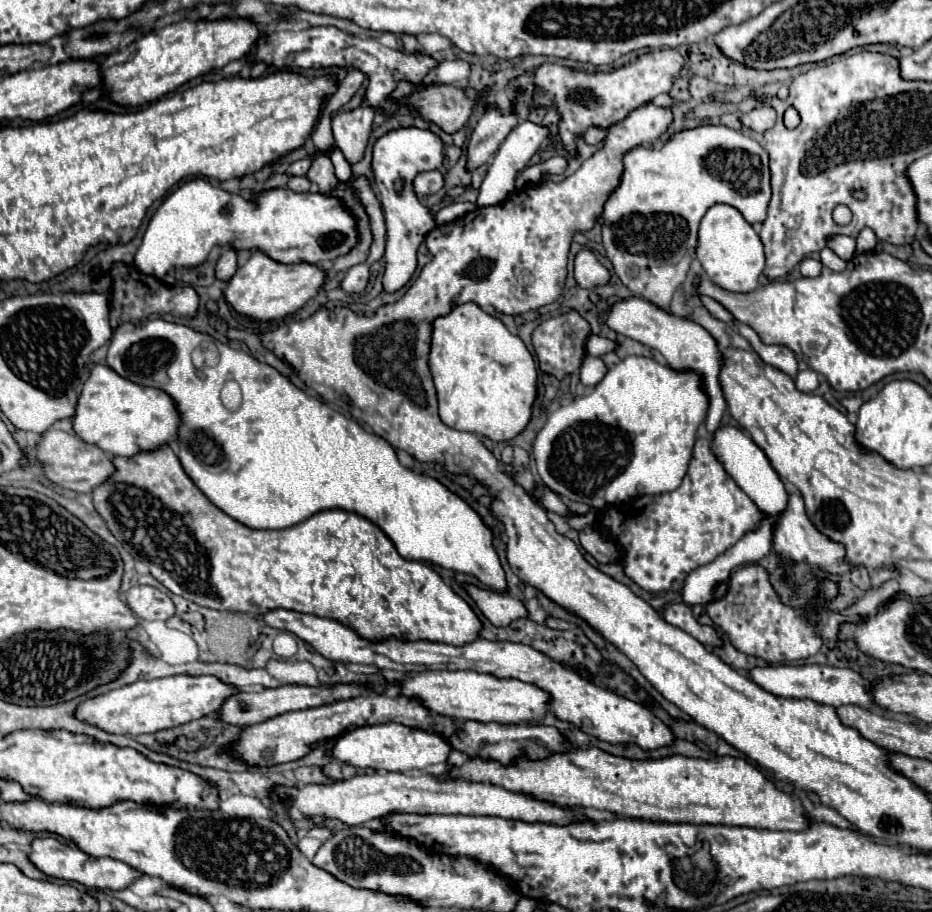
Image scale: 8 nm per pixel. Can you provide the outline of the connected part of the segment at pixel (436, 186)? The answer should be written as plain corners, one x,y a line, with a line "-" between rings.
438,169
420,173
420,175
416,175
416,179
414,179
414,191
416,191
420,197
432,195
432,193
440,191
442,187
444,187
444,177
442,177
442,173
440,173

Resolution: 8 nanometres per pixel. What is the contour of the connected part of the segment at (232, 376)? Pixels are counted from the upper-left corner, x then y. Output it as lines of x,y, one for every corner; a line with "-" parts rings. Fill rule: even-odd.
162,319
118,325
108,347
106,363
120,377
138,385
162,389
176,401
182,417
178,429
178,457
184,471
216,507
242,525
250,529
286,529
324,509
352,511
378,525
392,539
404,559
430,561
444,569
468,573
496,593
508,593
502,565
492,547
492,531
472,507
436,479
402,467
396,459
396,451
382,437
364,431
356,421
330,409
318,399
308,397
268,363
186,325
-
198,341
216,343
220,351
220,363
216,367
196,369
192,365
190,353
198,347
-
228,381
236,381
242,391
242,405
236,411
226,409
220,399
220,391

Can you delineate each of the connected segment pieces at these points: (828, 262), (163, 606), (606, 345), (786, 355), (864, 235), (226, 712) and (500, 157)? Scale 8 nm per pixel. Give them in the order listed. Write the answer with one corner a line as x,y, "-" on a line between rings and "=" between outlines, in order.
828,247
826,249
822,249
820,251
820,261
828,267
828,269
832,269
832,271
844,271
846,269
846,261
844,259
840,259
834,251
830,251
=
150,585
132,587
126,593
126,603
136,613
136,617
146,619
146,621
154,621
154,619
166,621
174,613
172,599
160,589
150,587
=
590,335
588,341
586,341
586,353
588,355
606,355
610,351
616,351
618,349
618,343
616,341
610,341
610,339
604,339
600,335
=
734,321
734,327
736,327
736,331
738,331
742,337
748,339
748,343
752,345
752,349
760,355
760,359
762,359
764,363
768,363
768,365
784,371
784,373
790,375
790,377
796,377
796,375
798,375
796,357
794,357
794,353
792,353
788,347
762,343
762,339
758,337
758,333
756,333
752,327
748,327
748,325
740,323
740,321
=
865,227
858,233
856,237
856,255
860,253
866,253
866,251
872,251
876,247
876,235
872,233
872,229
=
280,685
276,689
264,689
260,693
246,693
246,691
238,691
234,695
230,695
222,707
216,711
216,717
224,723
236,725
236,727
244,727
244,725
254,725
254,723
262,723
270,717
288,713
288,711
300,711
300,709
310,709
310,707
318,707
324,703
334,703
338,699
350,699
360,695
364,689
358,685
336,685
336,687
308,687
308,685
=
530,121
520,123
518,127
512,129
512,133
504,139
502,147
496,151
492,163
488,165
488,173
484,177
484,183
480,187
480,195
478,195
478,201
476,201
478,207
498,205
498,203
502,203
514,191
514,181
516,181
518,171
522,171
526,167
526,163
532,159
532,155
540,149
540,145
544,143
546,135
548,135
548,129
546,127
534,125

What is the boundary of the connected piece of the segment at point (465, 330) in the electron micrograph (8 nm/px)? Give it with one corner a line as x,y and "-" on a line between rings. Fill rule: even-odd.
468,303
468,305
458,305
456,309
452,309
452,313
448,313
448,317
438,317
434,321
434,331
432,331
432,351
430,351
430,371
432,371
432,379
434,379
434,385
436,385
436,391
438,391
438,403
440,403
440,419
448,425
448,427
454,427
454,429
460,429
460,431
470,431
470,433
478,433
478,435
484,435
492,441
510,441
514,439
518,433
522,433
526,429
526,425
530,423
530,417
532,417
532,405
538,397
538,373
536,373
536,363
530,355
530,351
526,349
526,345
522,343
522,339
518,335
512,335
504,323
488,313
484,313
478,305
474,303

